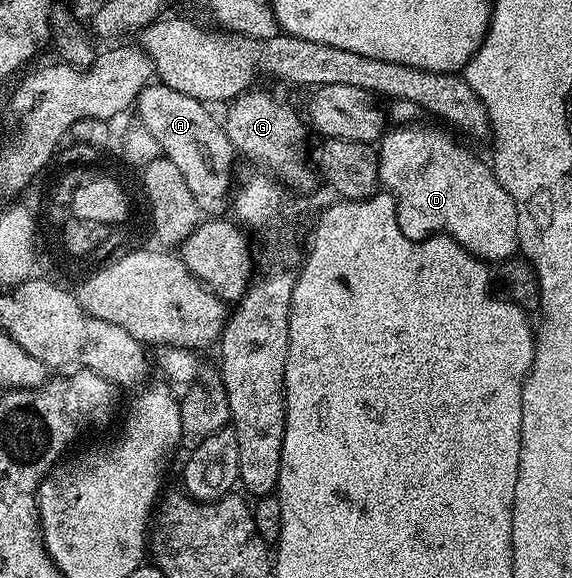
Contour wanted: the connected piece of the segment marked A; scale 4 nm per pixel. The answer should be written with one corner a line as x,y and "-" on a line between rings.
150,83
137,96
135,114
140,128
152,135
158,150
179,167
195,203
205,215
221,215
226,212
231,201
233,181
233,157
235,150
225,134
225,126
213,118
213,113
206,102
191,99
183,91
175,91
160,83

